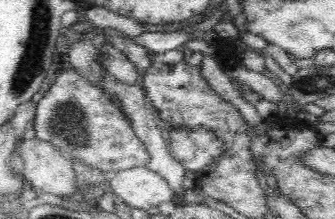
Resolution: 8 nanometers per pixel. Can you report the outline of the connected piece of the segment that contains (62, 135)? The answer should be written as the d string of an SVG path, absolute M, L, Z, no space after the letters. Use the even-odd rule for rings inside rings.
M58 75L55 83L36 104L34 115L32 134L35 138L55 145L58 152L74 161L79 169L88 166L110 176L123 170L135 169L135 167L146 168L149 163L150 155L146 145L135 134L121 109L108 99L108 95L105 95L100 87L94 87L92 82L66 83L66 81L60 81L60 75Z

